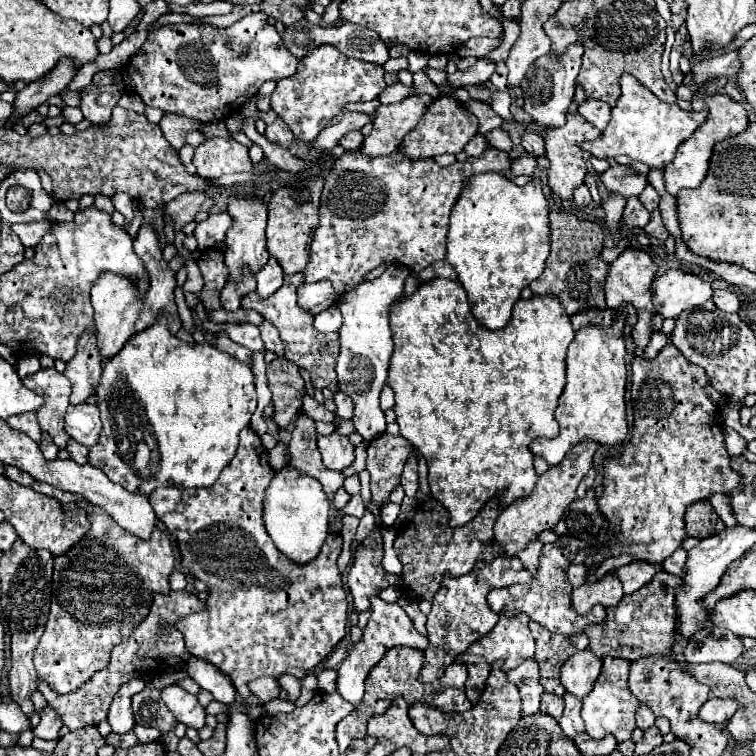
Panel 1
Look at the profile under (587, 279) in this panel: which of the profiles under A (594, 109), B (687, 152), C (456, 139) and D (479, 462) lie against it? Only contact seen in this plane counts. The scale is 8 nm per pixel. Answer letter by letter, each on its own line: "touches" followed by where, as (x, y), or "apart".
A: apart
B: apart
C: apart
D: touches (558, 301)

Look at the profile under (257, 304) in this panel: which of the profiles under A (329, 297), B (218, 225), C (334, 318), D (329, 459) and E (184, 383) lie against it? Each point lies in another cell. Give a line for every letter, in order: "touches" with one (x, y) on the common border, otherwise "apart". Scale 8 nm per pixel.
A: touches (300, 305)
B: apart
C: touches (321, 331)
D: apart
E: apart

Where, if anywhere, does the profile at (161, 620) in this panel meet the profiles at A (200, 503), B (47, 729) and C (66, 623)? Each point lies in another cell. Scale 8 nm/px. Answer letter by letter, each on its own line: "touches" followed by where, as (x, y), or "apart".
A: touches (181, 631)
B: touches (57, 714)
C: touches (109, 655)

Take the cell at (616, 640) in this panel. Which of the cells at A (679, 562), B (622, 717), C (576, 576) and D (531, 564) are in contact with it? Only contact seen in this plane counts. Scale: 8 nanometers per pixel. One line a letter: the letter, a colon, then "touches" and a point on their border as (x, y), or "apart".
A: touches (671, 573)
B: touches (617, 657)
C: apart
D: apart

